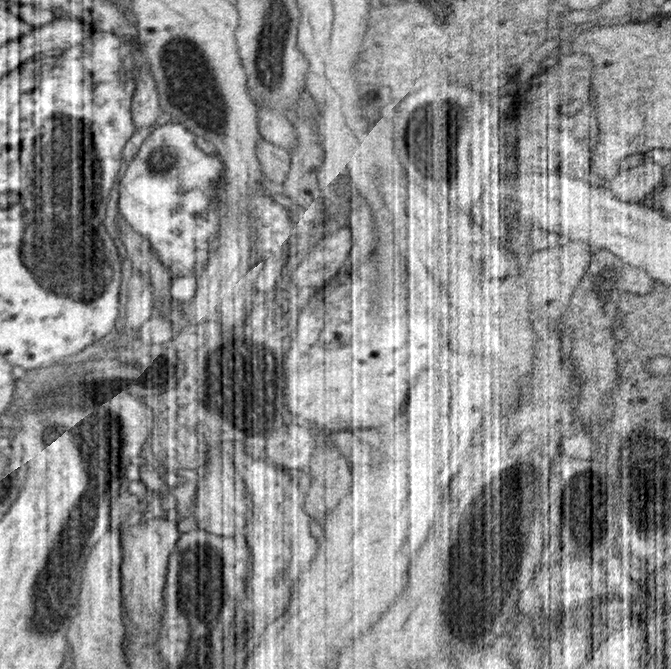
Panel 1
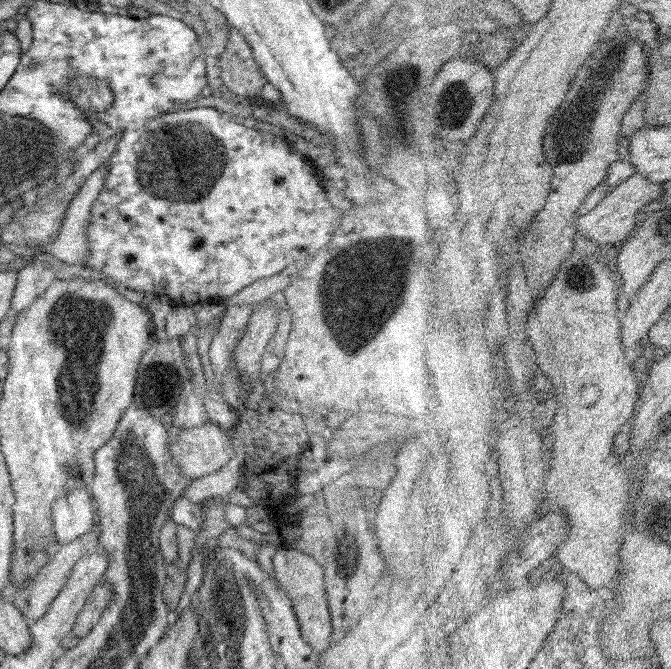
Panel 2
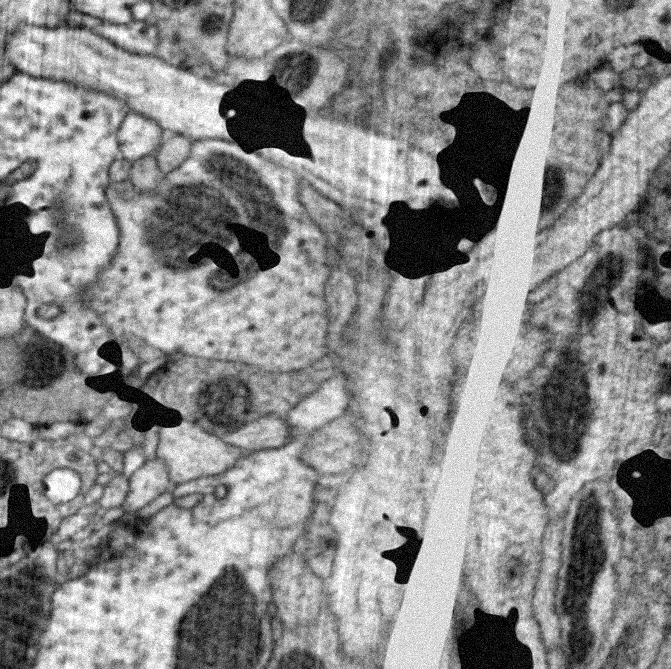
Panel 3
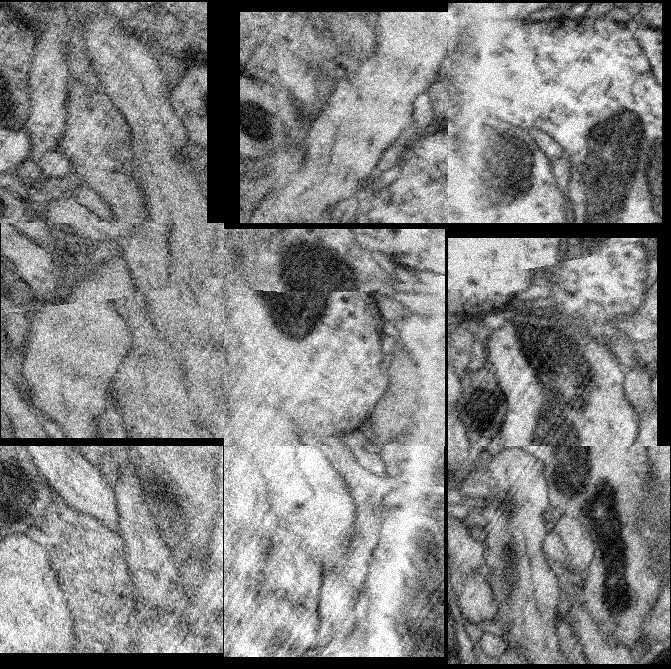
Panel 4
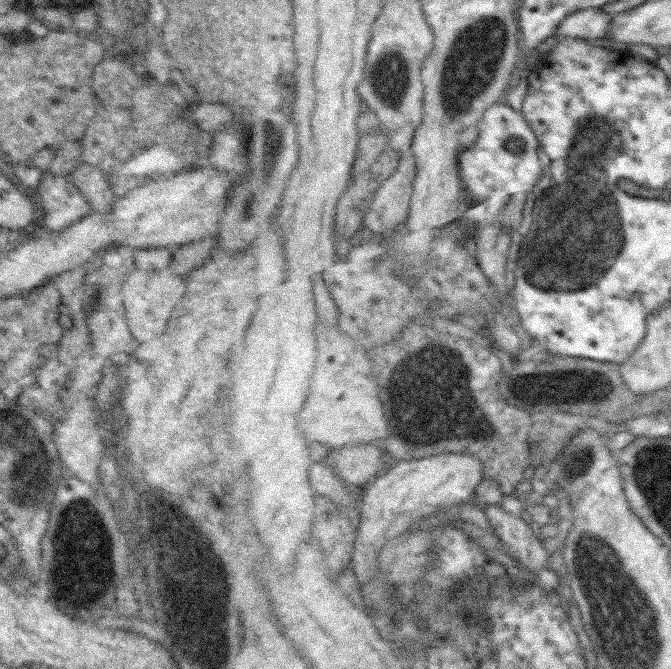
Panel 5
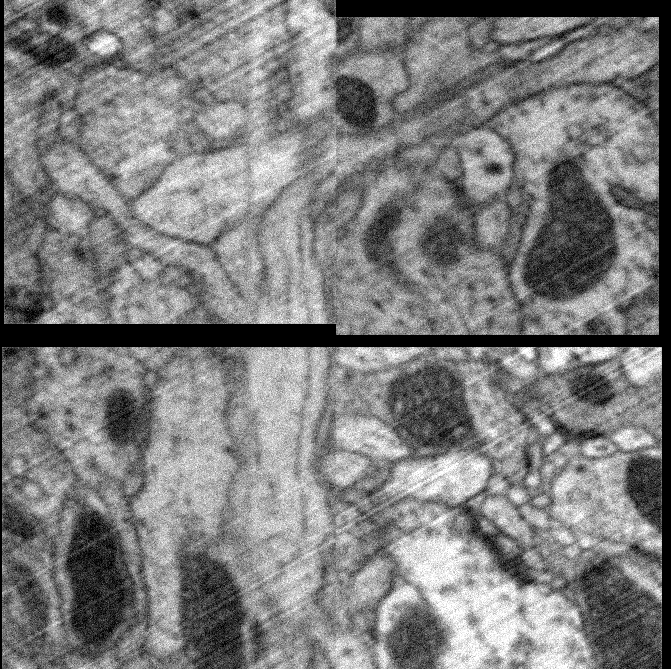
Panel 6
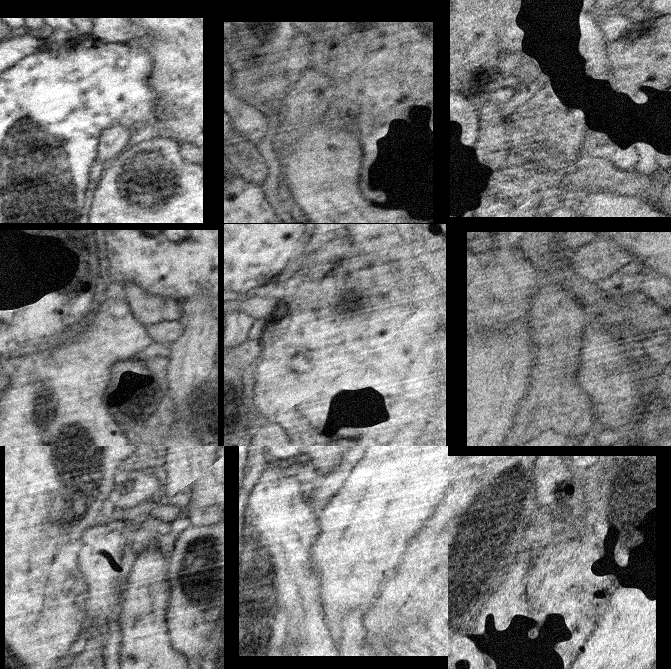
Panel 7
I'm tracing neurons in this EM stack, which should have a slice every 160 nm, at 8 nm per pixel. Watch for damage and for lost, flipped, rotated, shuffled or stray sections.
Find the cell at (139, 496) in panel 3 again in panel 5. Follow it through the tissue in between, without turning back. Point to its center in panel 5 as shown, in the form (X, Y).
(516, 535)

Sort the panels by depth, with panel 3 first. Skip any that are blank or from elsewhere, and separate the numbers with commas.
3, 6, 5, 1, 7, 4, 2

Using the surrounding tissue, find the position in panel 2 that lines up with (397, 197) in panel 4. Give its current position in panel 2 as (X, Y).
(304, 198)

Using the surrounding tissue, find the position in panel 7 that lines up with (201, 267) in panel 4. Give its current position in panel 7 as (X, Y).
(518, 287)

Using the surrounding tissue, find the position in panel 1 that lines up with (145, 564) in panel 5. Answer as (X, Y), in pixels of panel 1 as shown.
(526, 547)

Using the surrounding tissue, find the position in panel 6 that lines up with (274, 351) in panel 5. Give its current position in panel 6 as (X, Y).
(288, 359)

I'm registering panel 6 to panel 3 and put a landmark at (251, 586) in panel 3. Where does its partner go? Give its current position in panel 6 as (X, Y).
(389, 602)

